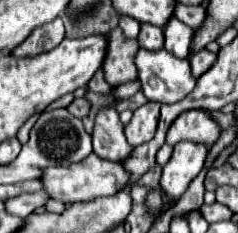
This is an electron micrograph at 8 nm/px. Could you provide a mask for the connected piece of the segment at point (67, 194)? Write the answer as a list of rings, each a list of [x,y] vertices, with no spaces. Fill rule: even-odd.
[[[90,153],[90,157],[86,157],[80,163],[74,163],[70,167],[50,167],[44,169],[44,187],[46,191],[62,203],[74,203],[74,201],[92,201],[94,197],[106,197],[106,195],[114,195],[118,193],[118,189],[124,189],[130,183],[130,173],[126,173],[126,169],[122,167],[122,163],[112,163],[106,159],[100,159],[98,155]]]

